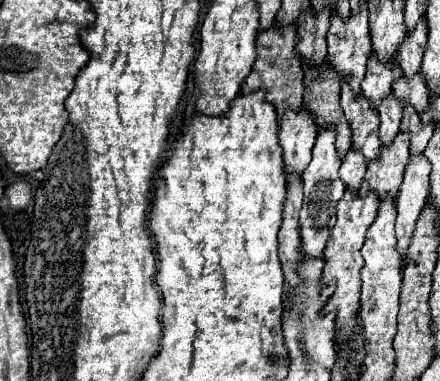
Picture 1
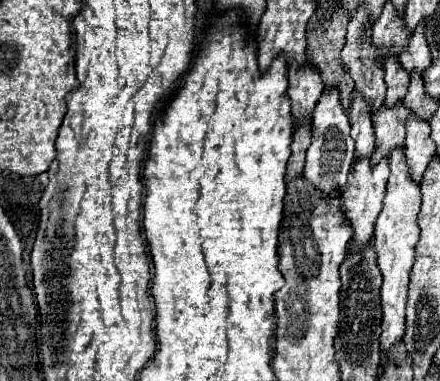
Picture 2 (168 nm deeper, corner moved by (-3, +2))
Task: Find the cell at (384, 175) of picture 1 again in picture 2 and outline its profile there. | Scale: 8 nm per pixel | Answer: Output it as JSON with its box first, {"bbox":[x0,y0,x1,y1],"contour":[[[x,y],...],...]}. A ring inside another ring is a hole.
{"bbox":[372,101,410,163],"contour":[[[398,101],[394,107],[382,105],[374,113],[374,129],[376,129],[376,149],[372,153],[372,163],[378,163],[384,155],[394,151],[396,147],[402,147],[404,135],[406,135],[406,119],[410,115],[410,109]]]}

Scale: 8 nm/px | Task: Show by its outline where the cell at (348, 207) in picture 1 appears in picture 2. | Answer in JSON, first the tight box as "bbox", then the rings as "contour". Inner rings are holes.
{"bbox":[340,157,390,251],"contour":[[[370,157],[356,159],[354,165],[352,165],[352,173],[348,173],[348,185],[340,193],[342,195],[342,209],[344,209],[348,221],[354,229],[354,237],[350,241],[350,247],[354,251],[362,249],[374,233],[374,223],[376,223],[376,217],[382,209],[382,199],[384,199],[384,193],[386,193],[386,181],[388,181],[388,175],[390,175],[388,161],[390,161],[390,157],[384,157],[380,163],[372,165]]]}

